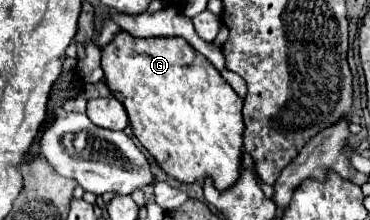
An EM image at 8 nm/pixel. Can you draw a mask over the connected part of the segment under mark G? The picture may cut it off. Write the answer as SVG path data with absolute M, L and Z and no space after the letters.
M119 31L105 47L101 47L101 67L105 71L105 83L111 89L113 97L119 99L129 115L129 125L133 129L133 135L141 141L141 145L157 159L157 163L163 167L163 171L171 177L175 177L181 183L195 183L197 179L203 177L211 177L215 187L219 191L231 187L235 183L235 179L239 177L239 167L241 167L241 153L243 153L243 117L241 117L241 97L231 89L231 85L221 77L221 73L203 57L199 55L195 49L191 49L191 45L183 39L183 37L133 37L127 31Z

